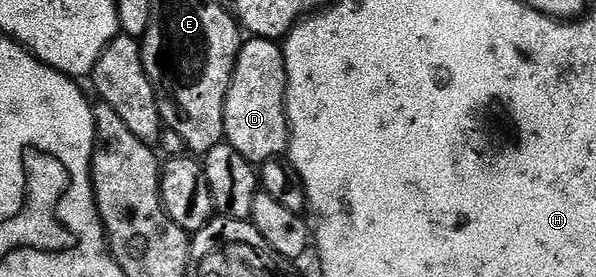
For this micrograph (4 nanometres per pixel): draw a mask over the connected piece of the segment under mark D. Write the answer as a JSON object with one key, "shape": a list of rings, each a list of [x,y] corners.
{"shape":[[[250,37],[237,54],[237,63],[233,69],[233,79],[229,85],[227,100],[225,101],[225,136],[228,145],[235,147],[247,161],[254,164],[269,162],[272,158],[281,158],[289,149],[289,118],[285,115],[285,51],[272,38]]]}

